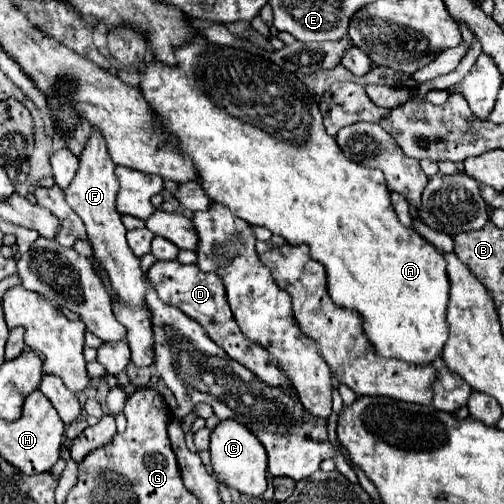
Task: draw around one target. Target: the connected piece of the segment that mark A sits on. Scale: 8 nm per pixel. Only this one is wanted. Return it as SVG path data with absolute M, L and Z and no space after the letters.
M193 38L189 44L177 46L175 48L175 58L177 58L177 66L169 66L163 64L159 60L153 60L149 64L141 66L141 94L147 100L151 112L155 114L155 120L161 124L163 132L169 132L177 138L179 144L179 152L183 152L185 158L189 158L195 168L197 168L197 182L201 184L203 192L207 196L211 196L213 202L221 202L227 208L231 208L231 212L243 220L247 220L253 226L265 226L269 228L273 234L283 236L287 240L287 244L291 246L299 246L305 244L309 246L309 256L317 262L321 262L327 270L327 290L329 296L333 298L333 302L337 306L343 308L351 308L357 310L363 316L363 326L365 326L365 334L367 338L375 344L377 352L381 356L387 358L399 358L405 362L413 362L413 364L425 364L425 362L433 362L435 358L441 356L443 344L447 342L447 322L445 322L445 314L447 314L447 296L449 296L449 280L447 280L447 270L445 270L445 260L443 256L435 250L433 244L429 244L425 238L421 238L413 228L405 228L399 224L395 210L391 206L389 200L389 190L385 186L385 178L381 170L373 170L373 168L365 168L359 166L351 160L345 158L345 154L341 152L341 148L337 146L335 138L329 136L323 128L323 118L321 112L317 108L317 100L309 94L309 90L305 88L305 84L283 72L283 68L279 68L275 62L267 60L261 54L253 54L249 50L243 48L233 48L233 46L217 46L217 44L209 44L203 38Z

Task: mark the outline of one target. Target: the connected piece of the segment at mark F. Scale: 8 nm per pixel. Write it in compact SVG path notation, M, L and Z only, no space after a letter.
M93 132L79 158L77 176L63 190L63 196L65 196L65 202L83 220L83 224L87 228L87 238L93 246L93 260L107 274L111 288L115 290L115 298L111 300L113 312L115 312L115 318L127 330L131 362L137 366L151 366L153 356L155 356L153 354L153 322L151 322L151 312L145 304L145 292L147 292L149 284L147 284L145 272L139 266L139 258L127 246L127 240L125 240L127 230L121 222L121 214L115 208L117 190L119 190L119 182L115 180L115 164L111 164L111 158L107 156L103 136L95 136L95 132Z

